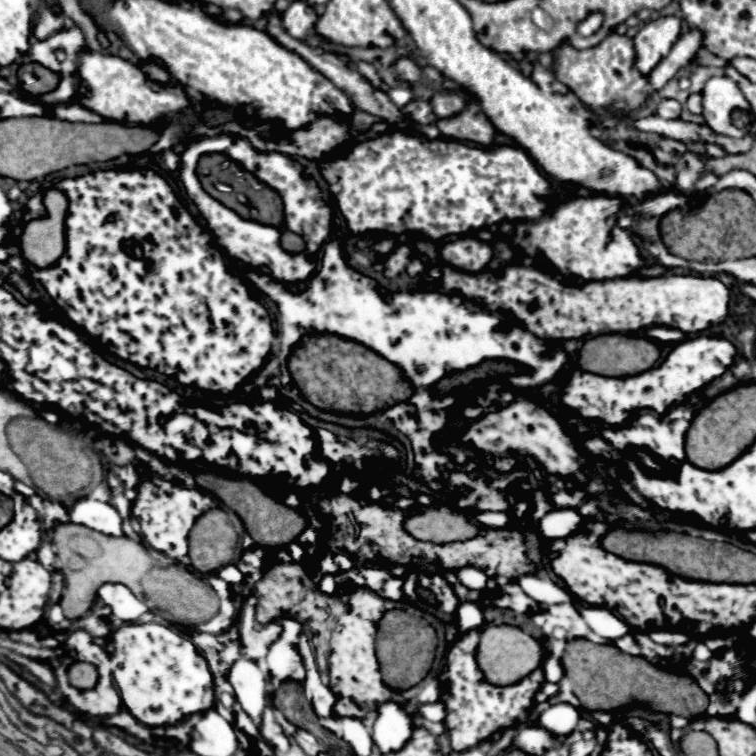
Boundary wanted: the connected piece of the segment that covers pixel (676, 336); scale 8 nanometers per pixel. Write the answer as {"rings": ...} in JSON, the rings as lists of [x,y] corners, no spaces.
{"rings":[[[651,327],[647,331],[647,337],[655,339],[655,341],[663,341],[663,343],[675,343],[675,341],[681,341],[685,337],[683,331],[679,329],[669,329],[669,327]]]}

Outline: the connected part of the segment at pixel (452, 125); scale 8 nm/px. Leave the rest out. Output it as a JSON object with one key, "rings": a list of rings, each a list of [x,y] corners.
{"rings":[[[471,101],[459,115],[449,119],[437,119],[437,129],[443,137],[455,141],[471,141],[475,145],[487,147],[493,141],[495,129],[487,115],[479,109],[477,101]]]}

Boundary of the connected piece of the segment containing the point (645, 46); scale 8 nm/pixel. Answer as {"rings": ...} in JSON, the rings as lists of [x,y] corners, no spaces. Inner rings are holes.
{"rings":[[[659,17],[645,23],[643,29],[633,39],[637,49],[635,67],[647,75],[671,51],[679,35],[681,35],[679,17]]]}

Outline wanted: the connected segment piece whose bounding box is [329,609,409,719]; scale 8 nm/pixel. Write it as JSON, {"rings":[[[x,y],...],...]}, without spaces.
{"rings":[[[349,609],[339,617],[339,625],[331,633],[331,653],[329,653],[329,687],[337,697],[335,713],[339,717],[357,717],[363,719],[371,709],[379,707],[381,703],[393,701],[403,705],[409,701],[405,693],[393,691],[385,687],[377,657],[375,657],[375,633],[377,633],[377,621],[381,619],[381,613],[375,617],[365,617],[365,613],[355,613]]]}

